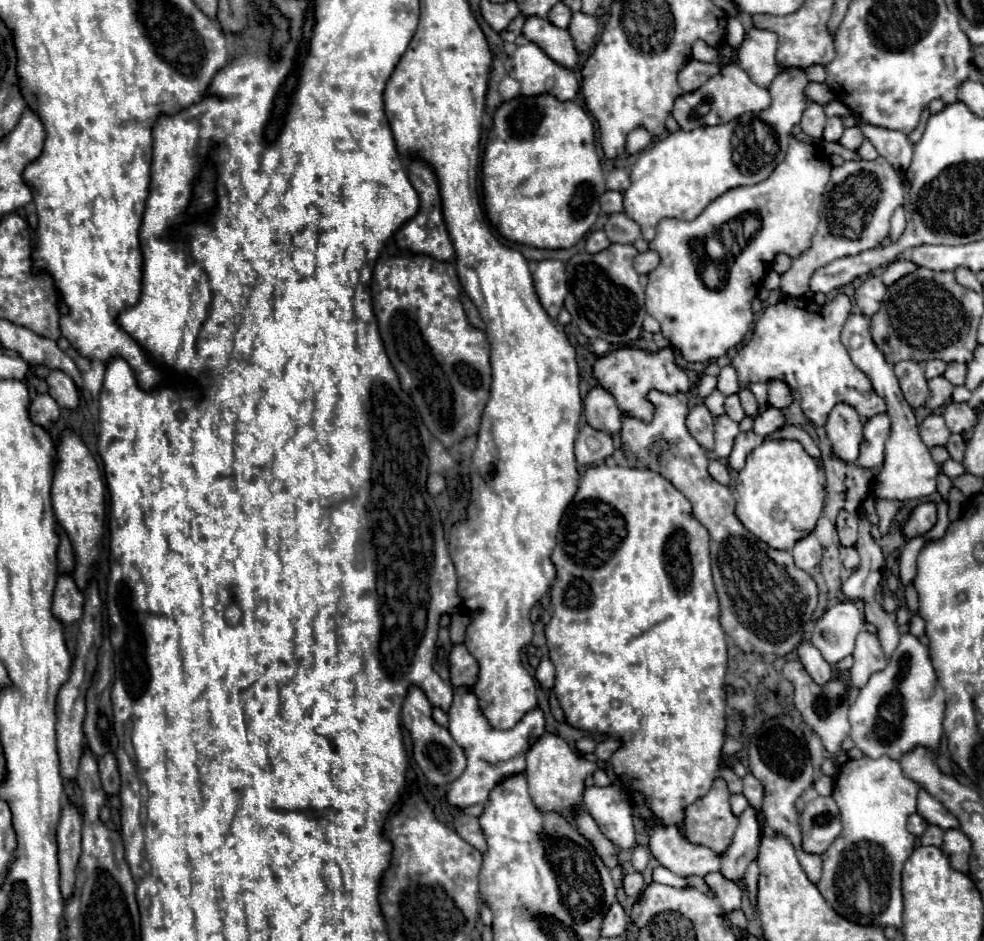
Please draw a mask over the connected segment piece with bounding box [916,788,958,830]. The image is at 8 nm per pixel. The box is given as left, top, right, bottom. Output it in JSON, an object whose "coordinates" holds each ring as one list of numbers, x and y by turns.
{"coordinates":[[920,788,920,792,918,792,918,808,916,808,916,812,920,814,920,816,924,816,924,820,928,822,928,824,936,824,936,826,940,826,940,828,944,828,944,830,948,830,948,828,958,828,958,820,936,800,936,798,932,798,926,790,922,790]]}

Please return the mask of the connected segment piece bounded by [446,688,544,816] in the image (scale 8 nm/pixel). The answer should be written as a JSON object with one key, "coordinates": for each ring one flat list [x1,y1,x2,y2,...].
{"coordinates":[[456,688,454,702,448,710,448,716,450,716,448,730,452,738,464,748,466,768,462,776,458,776,450,784,446,792,446,800,448,804,460,808,464,814,480,816,490,790,504,778,524,772,528,748,544,734,544,712,540,708,534,708,514,726,514,730,496,730,482,716,478,708,478,698,474,696,474,692,470,688]]}

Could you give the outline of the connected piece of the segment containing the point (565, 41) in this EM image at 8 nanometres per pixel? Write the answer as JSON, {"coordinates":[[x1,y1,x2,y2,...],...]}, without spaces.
{"coordinates":[[530,16,526,18,526,24,524,24,524,36,536,46,540,46,542,52,546,52,556,64,570,70,576,68,580,56,576,52,574,40,568,34,568,30,556,28,546,18]]}

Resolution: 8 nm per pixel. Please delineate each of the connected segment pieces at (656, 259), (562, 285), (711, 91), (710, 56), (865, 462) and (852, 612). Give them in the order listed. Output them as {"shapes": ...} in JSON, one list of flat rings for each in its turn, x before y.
{"shapes":[[[652,250,638,254,636,260,634,260,634,268,636,268,638,274,648,274,648,272,652,272,658,264,660,264,660,256,658,256,656,252,652,252]],[[542,260,534,270,534,286,536,294,552,320,556,320,558,312,564,306,566,296,566,274,564,262,560,260]],[[724,64,722,70,716,76,712,76,702,88,690,94,682,94,676,102,674,112,678,124,686,130,692,130,698,126,726,124,744,112,760,112,768,106,770,106,770,94,766,88,756,86,738,64]],[[696,40,692,44,692,58,700,60,700,62,716,62,718,58,718,50,708,46,704,40]],[[878,414,864,424,864,442,860,446,860,456,854,466,876,470,884,462,884,442,890,434,890,418,886,414]],[[850,600,838,602,830,606,816,622,816,628,812,632,812,644,830,664,836,664,844,656,852,654,854,640,858,632,862,632,862,628,864,616,858,612,858,608]]]}

